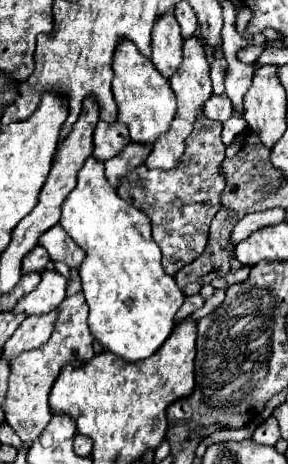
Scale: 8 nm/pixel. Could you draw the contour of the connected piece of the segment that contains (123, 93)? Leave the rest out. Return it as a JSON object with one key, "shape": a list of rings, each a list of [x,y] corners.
{"shape":[[[123,40],[119,50],[113,56],[113,98],[117,102],[117,122],[125,124],[135,144],[153,146],[161,134],[165,134],[175,118],[175,94],[171,92],[169,82],[157,72],[153,62],[139,54],[139,50],[129,42]]]}

